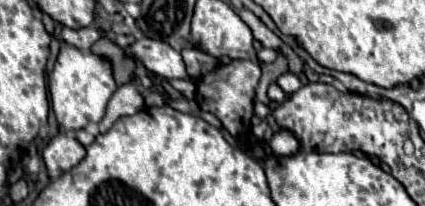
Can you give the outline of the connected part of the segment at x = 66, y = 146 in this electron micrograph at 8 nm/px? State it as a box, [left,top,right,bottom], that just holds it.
[43,133,85,179]

